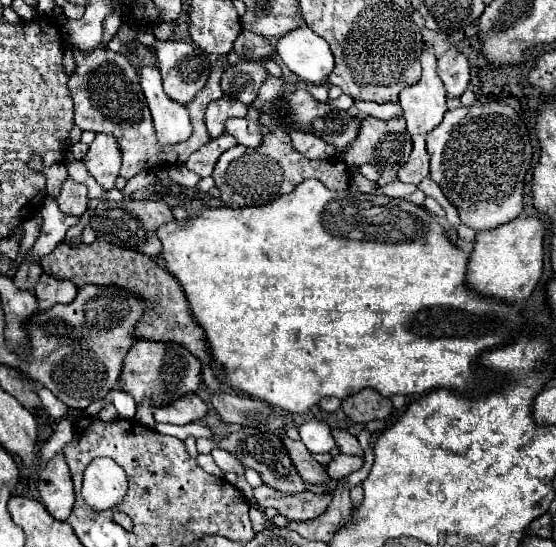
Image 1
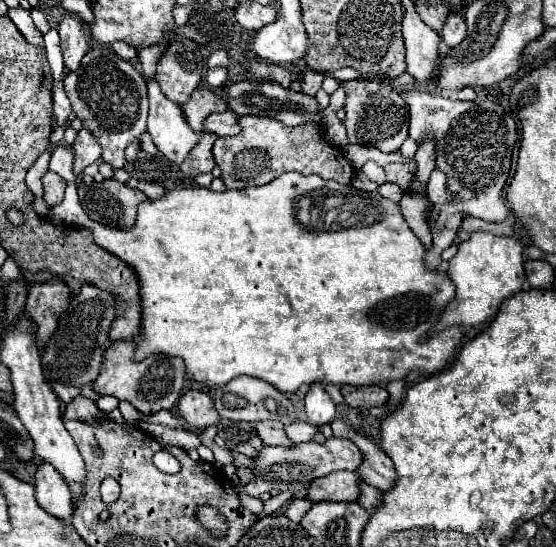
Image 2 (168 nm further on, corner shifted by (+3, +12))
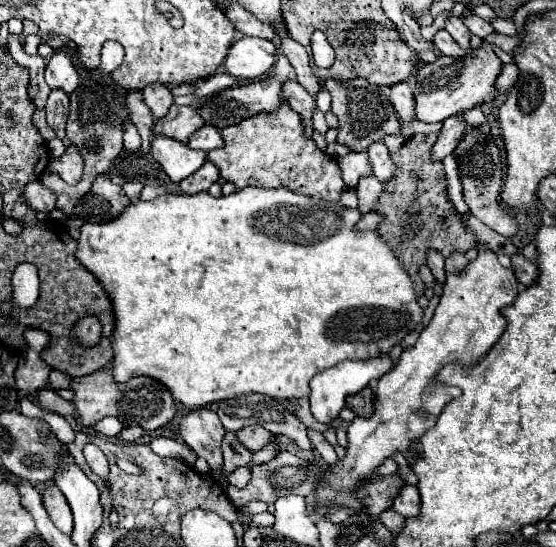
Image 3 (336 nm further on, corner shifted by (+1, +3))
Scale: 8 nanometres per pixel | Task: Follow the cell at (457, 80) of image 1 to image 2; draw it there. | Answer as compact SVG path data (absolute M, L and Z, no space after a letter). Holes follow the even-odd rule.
M451 14L441 30L441 40L447 44L447 48L455 48L465 38L465 32L465 20L459 14Z

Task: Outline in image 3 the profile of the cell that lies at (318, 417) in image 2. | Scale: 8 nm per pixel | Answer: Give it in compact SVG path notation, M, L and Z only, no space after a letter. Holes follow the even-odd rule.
M377 357L371 361L341 361L337 363L337 367L329 367L321 373L317 373L311 379L311 413L319 423L333 423L339 415L339 411L345 407L345 399L353 393L359 393L361 389L365 389L369 385L369 381L383 377L395 363L391 361L391 357Z

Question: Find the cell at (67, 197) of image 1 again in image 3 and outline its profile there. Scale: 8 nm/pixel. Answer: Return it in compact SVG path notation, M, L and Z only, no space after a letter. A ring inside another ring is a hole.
M31 181L29 185L25 185L23 189L23 199L29 207L33 207L35 211L43 211L49 213L55 209L55 195L51 193L51 189L47 189L41 181Z

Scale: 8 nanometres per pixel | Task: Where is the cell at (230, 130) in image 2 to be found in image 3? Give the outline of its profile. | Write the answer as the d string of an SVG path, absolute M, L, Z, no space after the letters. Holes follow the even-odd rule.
M203 125L201 129L197 129L191 137L189 137L189 143L187 143L191 149L199 149L199 151L211 151L211 149L217 149L223 145L223 139L221 139L221 133L213 127L213 125Z

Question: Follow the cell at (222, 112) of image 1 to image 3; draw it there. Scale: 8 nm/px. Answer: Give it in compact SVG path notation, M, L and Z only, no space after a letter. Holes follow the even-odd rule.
M171 105L169 113L163 119L159 119L151 127L151 131L157 137L171 137L171 139L177 139L177 141L185 143L187 137L193 131L197 131L201 125L203 125L203 119L195 113L193 107Z

